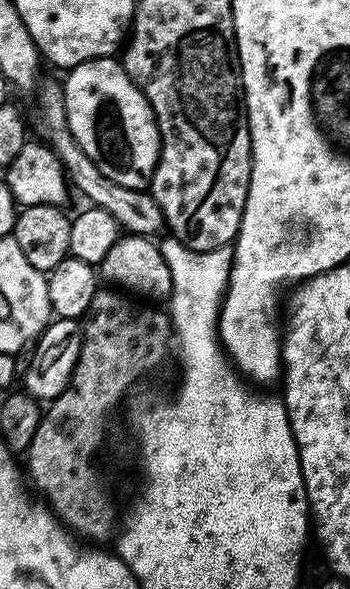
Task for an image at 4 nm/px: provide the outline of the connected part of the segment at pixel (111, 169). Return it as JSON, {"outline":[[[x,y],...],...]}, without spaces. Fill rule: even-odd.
{"outline":[[[118,57],[91,58],[70,67],[66,71],[67,79],[62,79],[63,99],[65,100],[65,116],[69,132],[73,132],[73,140],[97,164],[97,168],[109,180],[121,184],[130,190],[147,190],[151,184],[151,177],[159,163],[159,125],[155,119],[153,108],[149,100],[143,95],[143,89],[135,83],[125,72],[122,61]]]}

